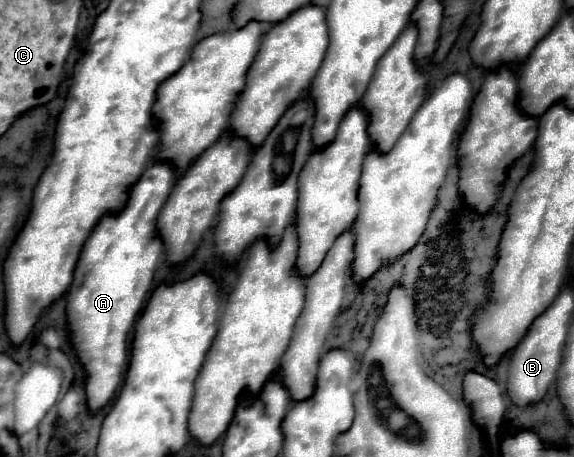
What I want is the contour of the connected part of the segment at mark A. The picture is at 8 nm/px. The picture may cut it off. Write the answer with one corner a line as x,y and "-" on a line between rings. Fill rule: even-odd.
157,161
131,187
129,201
119,215
105,215
89,235
75,279
67,295
67,321
71,343
85,369
85,395
91,413
99,413
121,383
127,363
127,333
133,327
151,291
153,273
163,255
163,243
157,235
157,215
175,185
175,171
169,163

